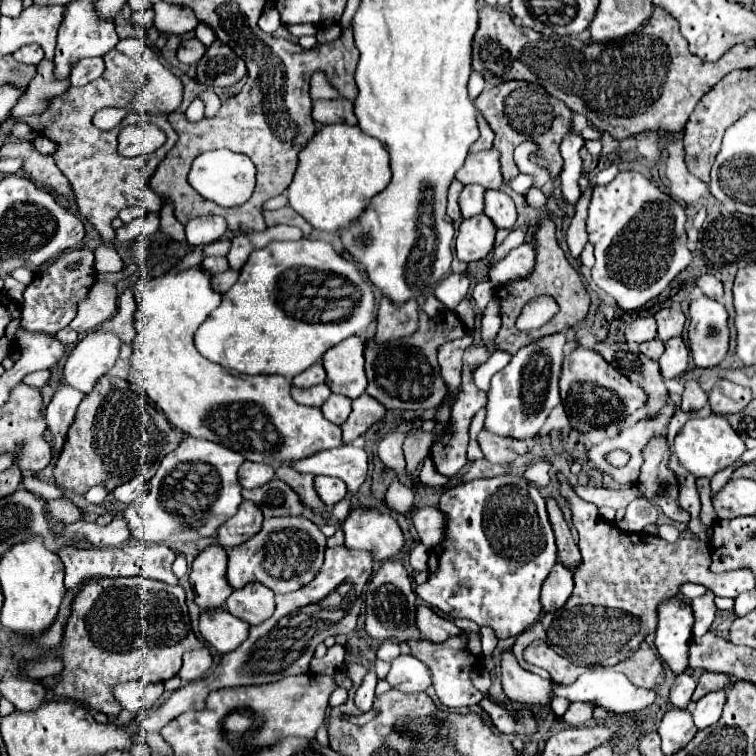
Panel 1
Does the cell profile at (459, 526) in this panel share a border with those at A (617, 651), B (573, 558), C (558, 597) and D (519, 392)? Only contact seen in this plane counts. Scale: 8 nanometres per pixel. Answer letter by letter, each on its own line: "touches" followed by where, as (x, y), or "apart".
A: touches (531, 625)
B: touches (551, 528)
C: touches (541, 587)
D: apart

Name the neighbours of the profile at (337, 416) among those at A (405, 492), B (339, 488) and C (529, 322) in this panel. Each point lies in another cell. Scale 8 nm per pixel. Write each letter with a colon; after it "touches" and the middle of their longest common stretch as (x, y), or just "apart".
A: apart
B: apart
C: apart

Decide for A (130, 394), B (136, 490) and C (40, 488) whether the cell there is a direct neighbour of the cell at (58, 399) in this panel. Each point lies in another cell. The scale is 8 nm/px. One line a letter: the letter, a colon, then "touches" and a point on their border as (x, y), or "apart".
A: touches (71, 423)
B: apart
C: apart

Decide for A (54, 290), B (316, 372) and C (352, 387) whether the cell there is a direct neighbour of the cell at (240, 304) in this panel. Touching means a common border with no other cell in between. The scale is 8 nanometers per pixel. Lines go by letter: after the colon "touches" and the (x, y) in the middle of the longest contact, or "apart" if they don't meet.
A: apart
B: touches (305, 369)
C: touches (339, 342)

